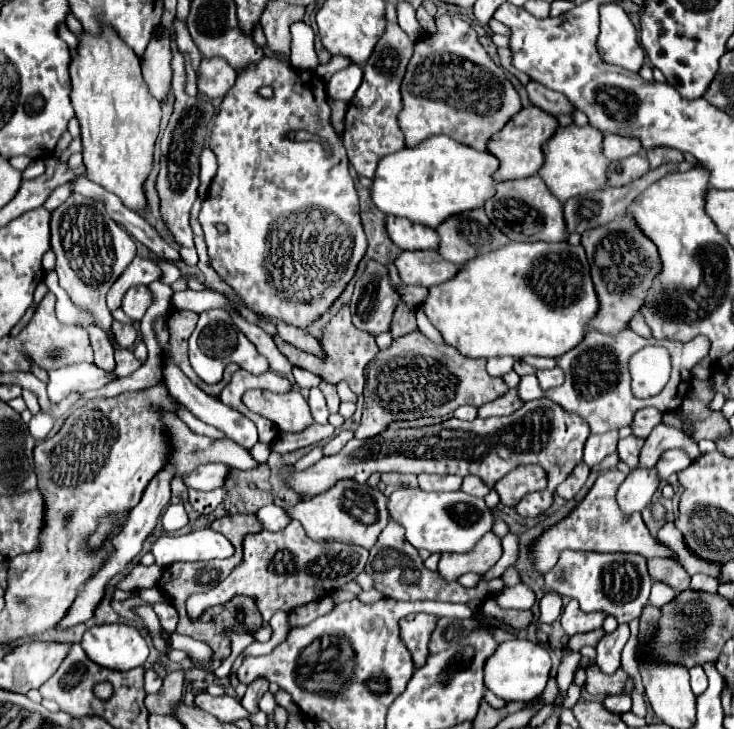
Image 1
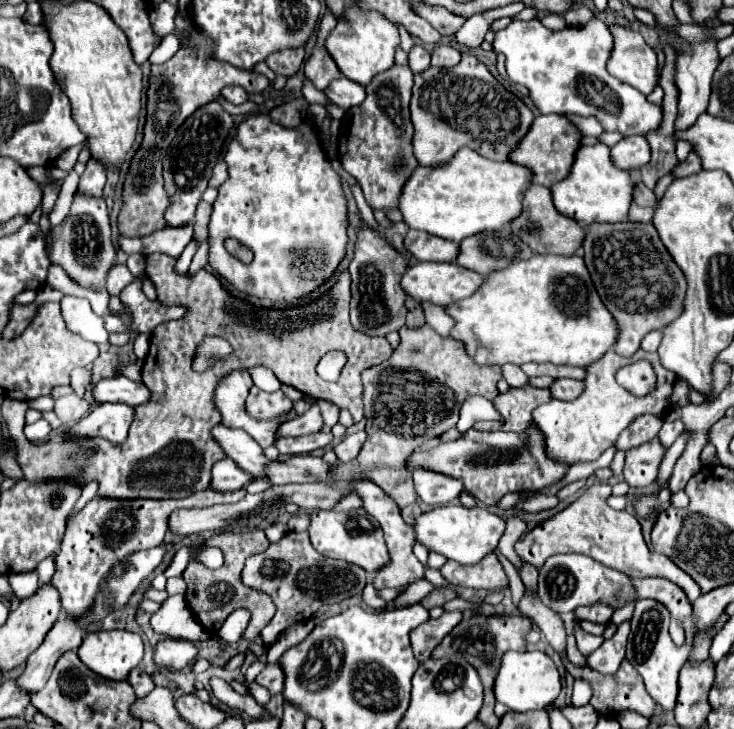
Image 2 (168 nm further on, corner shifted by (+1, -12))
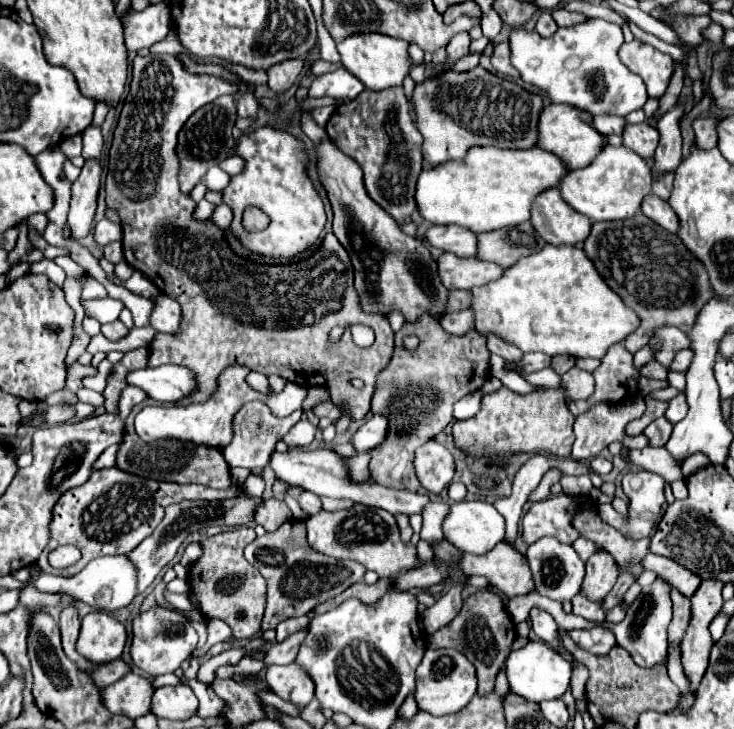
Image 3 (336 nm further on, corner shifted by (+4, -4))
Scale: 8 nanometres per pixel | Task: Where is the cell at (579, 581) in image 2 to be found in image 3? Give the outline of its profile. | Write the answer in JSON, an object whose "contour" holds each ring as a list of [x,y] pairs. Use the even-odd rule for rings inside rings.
{"contour":[[[541,538],[527,548],[525,556],[529,560],[533,580],[537,584],[539,594],[543,594],[551,600],[563,602],[563,600],[571,600],[579,592],[583,578],[585,578],[585,564],[569,544],[563,544],[555,538]]]}

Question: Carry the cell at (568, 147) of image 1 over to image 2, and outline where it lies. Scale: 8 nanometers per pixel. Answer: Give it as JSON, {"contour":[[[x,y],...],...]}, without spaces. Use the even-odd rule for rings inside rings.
{"contour":[[[604,144],[580,146],[574,154],[570,174],[550,188],[556,210],[564,216],[572,216],[580,224],[592,222],[616,222],[624,220],[632,202],[632,176],[628,170],[612,166],[610,148]]]}

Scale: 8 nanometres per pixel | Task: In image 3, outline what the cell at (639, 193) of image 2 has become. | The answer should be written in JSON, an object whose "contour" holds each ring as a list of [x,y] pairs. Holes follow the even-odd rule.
{"contour":[[[655,194],[645,196],[645,200],[641,204],[641,210],[643,210],[643,214],[647,218],[657,222],[661,228],[665,228],[665,230],[669,230],[673,234],[679,230],[679,218],[677,218],[677,214],[673,212],[673,208],[665,200],[657,198]]]}

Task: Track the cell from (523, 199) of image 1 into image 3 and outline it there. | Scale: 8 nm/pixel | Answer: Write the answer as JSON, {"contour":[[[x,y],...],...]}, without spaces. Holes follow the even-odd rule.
{"contour":[[[549,188],[533,204],[533,226],[549,244],[577,244],[583,242],[593,226],[593,220],[575,212],[557,188]]]}

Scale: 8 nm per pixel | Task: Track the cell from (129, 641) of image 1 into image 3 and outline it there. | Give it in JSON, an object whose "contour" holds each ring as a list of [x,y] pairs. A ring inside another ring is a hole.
{"contour":[[[89,612],[81,620],[77,650],[93,662],[109,662],[121,656],[127,634],[125,626],[107,612]]]}

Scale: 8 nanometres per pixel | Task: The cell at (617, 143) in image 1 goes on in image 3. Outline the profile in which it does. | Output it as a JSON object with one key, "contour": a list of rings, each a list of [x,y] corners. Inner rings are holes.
{"contour":[[[649,122],[641,124],[627,124],[623,132],[623,144],[643,156],[645,160],[653,158],[653,152],[659,144],[659,130]]]}

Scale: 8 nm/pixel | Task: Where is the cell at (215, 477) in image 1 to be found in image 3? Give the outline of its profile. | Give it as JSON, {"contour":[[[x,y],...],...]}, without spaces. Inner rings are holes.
{"contour":[[[247,402],[233,418],[233,440],[229,446],[223,448],[223,456],[227,460],[227,464],[231,468],[235,466],[243,466],[243,468],[257,468],[257,466],[267,466],[269,458],[275,450],[275,444],[287,434],[287,430],[297,424],[297,420],[301,418],[301,410],[285,416],[285,418],[277,418],[269,412],[269,408],[263,402]]]}

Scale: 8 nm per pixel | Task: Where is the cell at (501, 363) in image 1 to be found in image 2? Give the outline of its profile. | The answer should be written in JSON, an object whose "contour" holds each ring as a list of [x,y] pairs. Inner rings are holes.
{"contour":[[[504,364],[504,366],[502,366],[502,378],[504,378],[510,386],[516,386],[516,388],[528,384],[528,376],[526,376],[526,374],[520,370],[520,366],[516,366],[516,364]]]}

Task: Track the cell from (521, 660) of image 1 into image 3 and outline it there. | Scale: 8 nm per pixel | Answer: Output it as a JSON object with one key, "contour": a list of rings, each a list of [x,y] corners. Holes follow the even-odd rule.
{"contour":[[[529,640],[527,646],[509,654],[509,658],[507,658],[507,678],[509,678],[511,692],[515,692],[519,696],[525,696],[531,702],[555,700],[555,698],[561,698],[565,694],[565,690],[569,688],[571,666],[549,644]]]}

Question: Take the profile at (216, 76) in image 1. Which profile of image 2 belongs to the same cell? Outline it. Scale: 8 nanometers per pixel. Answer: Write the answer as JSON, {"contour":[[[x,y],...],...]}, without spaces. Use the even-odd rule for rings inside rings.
{"contour":[[[226,86],[222,88],[222,96],[232,104],[244,104],[248,100],[248,94],[240,86]]]}

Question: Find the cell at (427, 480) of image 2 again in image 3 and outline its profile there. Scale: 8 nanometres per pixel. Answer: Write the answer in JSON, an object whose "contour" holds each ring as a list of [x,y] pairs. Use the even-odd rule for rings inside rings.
{"contour":[[[429,440],[415,452],[415,470],[419,476],[421,486],[427,492],[441,492],[445,486],[449,486],[455,464],[451,452],[441,446],[437,440]]]}

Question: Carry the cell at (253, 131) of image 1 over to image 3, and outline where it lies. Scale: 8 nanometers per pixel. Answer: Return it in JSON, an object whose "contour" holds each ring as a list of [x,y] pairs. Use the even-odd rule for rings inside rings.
{"contour":[[[263,126],[243,136],[235,152],[245,160],[245,170],[231,178],[229,186],[223,190],[223,202],[233,208],[235,216],[231,230],[239,236],[247,252],[275,261],[294,260],[303,250],[319,244],[327,216],[317,190],[305,174],[307,156],[303,142],[299,142],[289,132]],[[247,206],[263,208],[263,212],[271,220],[265,230],[247,232],[243,228],[241,220]]]}

